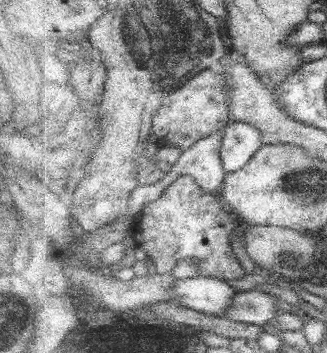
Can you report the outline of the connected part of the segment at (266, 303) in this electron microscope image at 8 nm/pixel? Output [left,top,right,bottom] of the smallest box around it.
[225,290,278,326]

